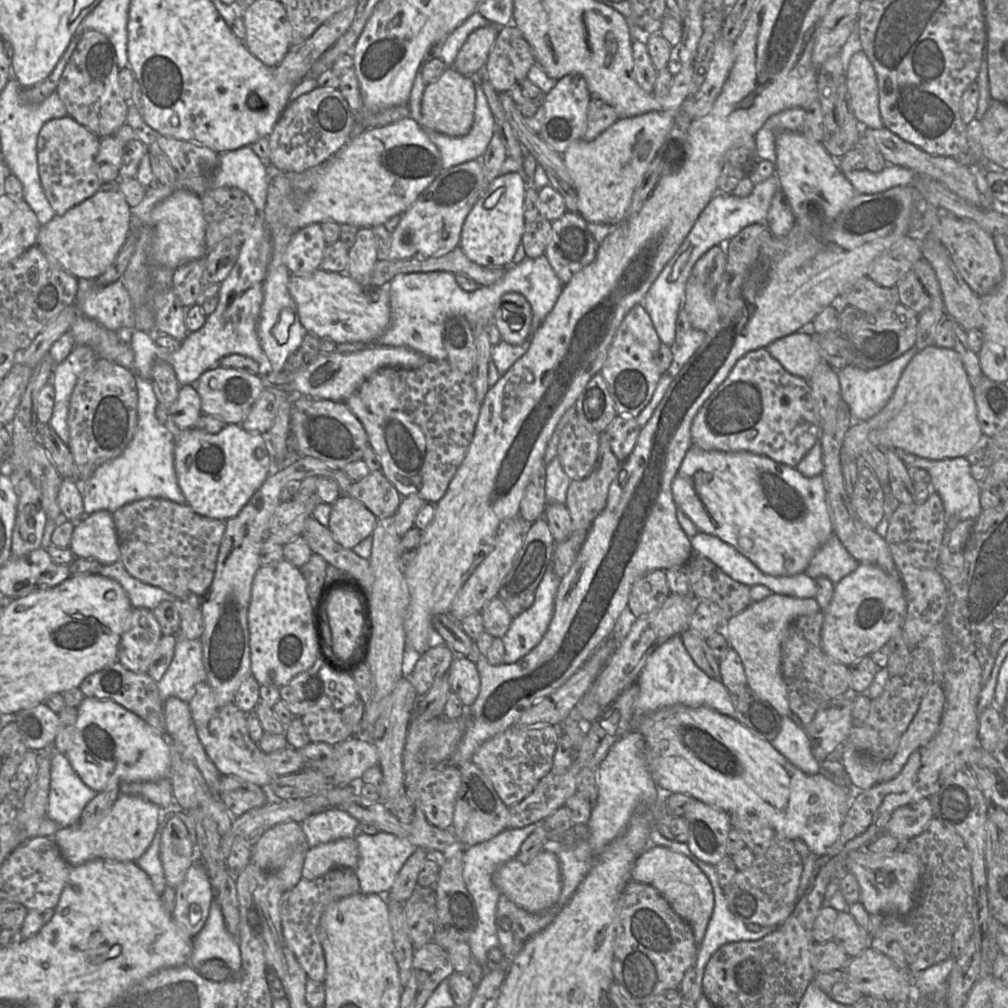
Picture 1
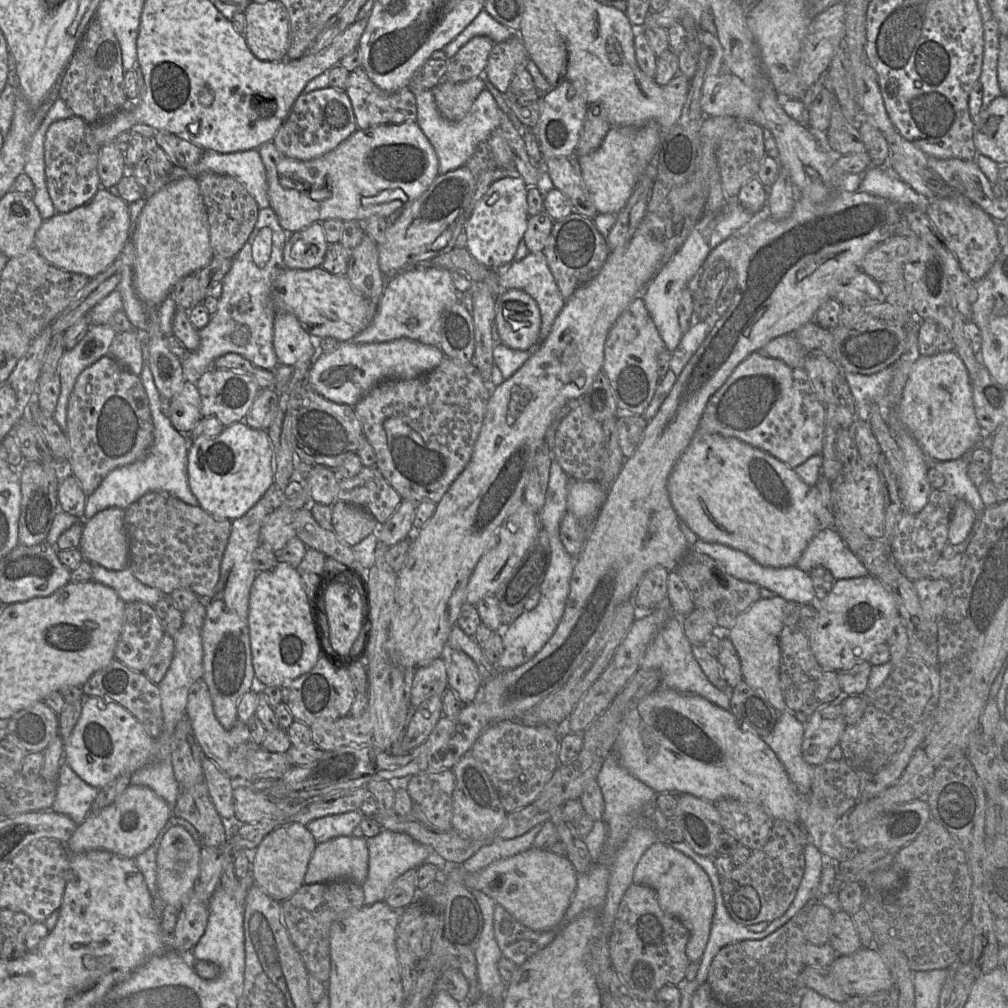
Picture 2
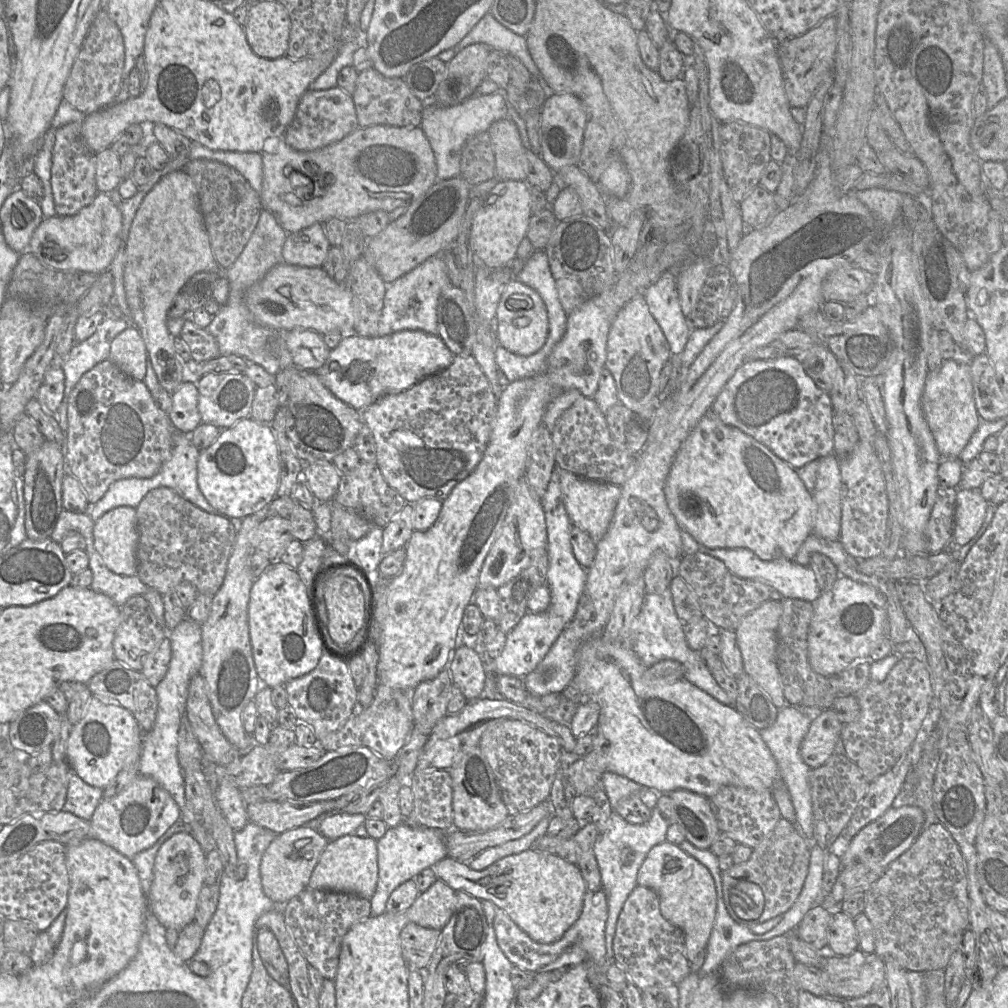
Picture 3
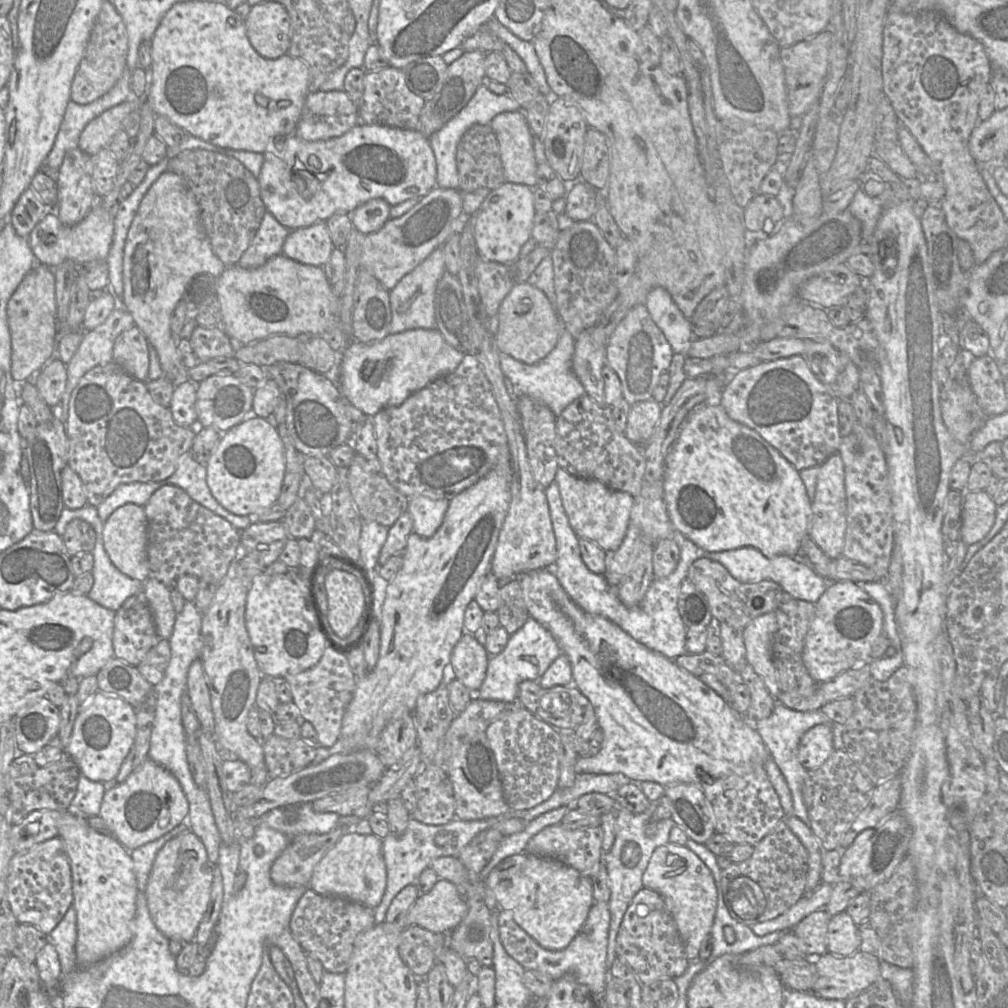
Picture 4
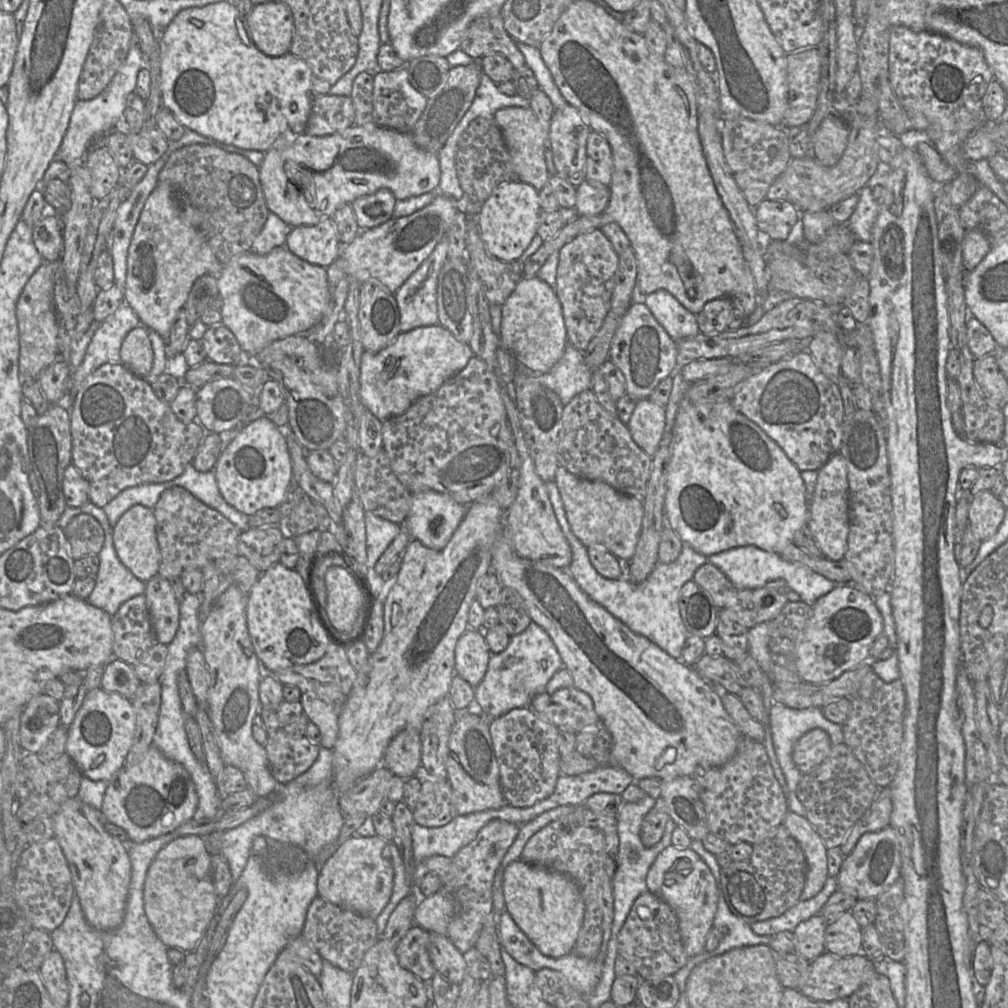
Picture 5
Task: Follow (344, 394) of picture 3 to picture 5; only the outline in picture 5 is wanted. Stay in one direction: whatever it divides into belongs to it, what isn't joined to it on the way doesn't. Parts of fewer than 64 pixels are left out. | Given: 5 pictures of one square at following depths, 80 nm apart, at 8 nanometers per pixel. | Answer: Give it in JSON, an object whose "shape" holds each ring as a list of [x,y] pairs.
{"shape":[[[441,325],[418,327],[400,333],[389,346],[378,353],[364,350],[360,366],[361,401],[365,408],[380,421],[402,415],[418,399],[434,393],[449,378],[461,371],[473,356],[468,343],[458,341],[448,329]]]}

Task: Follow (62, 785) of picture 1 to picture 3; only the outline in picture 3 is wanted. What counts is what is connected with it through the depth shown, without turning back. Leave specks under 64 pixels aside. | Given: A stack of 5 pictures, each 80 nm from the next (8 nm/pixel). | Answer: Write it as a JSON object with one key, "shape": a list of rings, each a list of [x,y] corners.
{"shape":[[[74,771],[69,772],[68,779],[63,810],[89,821],[103,798],[103,789],[87,784]]]}

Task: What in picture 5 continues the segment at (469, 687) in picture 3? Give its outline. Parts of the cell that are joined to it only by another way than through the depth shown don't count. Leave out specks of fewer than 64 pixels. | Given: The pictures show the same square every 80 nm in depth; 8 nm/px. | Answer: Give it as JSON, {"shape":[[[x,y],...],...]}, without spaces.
{"shape":[[[468,628],[456,643],[454,657],[455,674],[476,688],[487,672],[491,657],[484,633]]]}

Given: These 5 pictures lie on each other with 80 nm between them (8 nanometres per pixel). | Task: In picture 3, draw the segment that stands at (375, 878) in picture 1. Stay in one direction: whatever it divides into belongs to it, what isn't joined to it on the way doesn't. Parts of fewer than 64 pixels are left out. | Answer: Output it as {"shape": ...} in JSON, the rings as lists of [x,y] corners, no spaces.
{"shape":[[[404,821],[396,827],[388,827],[385,834],[377,840],[378,882],[370,899],[371,916],[379,916],[386,912],[388,898],[398,886],[414,879],[422,870],[447,857],[443,832]]]}

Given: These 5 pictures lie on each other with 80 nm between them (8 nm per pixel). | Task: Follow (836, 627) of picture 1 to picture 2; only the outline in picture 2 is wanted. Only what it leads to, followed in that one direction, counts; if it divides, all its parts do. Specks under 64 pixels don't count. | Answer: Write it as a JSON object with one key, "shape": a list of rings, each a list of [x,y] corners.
{"shape":[[[871,575],[835,581],[830,593],[816,604],[818,622],[811,634],[811,649],[828,671],[843,671],[868,660],[878,646],[887,643],[901,619],[893,595]]]}

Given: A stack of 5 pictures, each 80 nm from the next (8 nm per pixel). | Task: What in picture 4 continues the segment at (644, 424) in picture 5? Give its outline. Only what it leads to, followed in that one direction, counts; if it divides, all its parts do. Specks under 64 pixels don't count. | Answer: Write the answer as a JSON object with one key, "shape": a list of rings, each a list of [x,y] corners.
{"shape":[[[653,399],[632,405],[625,430],[627,438],[635,445],[644,445],[653,435],[661,411],[662,405]]]}

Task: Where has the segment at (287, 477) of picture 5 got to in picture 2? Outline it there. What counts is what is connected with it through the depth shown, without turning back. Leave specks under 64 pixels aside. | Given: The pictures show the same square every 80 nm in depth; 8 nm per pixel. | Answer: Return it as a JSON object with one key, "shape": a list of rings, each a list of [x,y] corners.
{"shape":[[[244,421],[234,423],[230,426],[224,427],[222,432],[217,436],[209,440],[196,440],[191,442],[188,448],[187,454],[187,475],[188,483],[192,493],[198,500],[199,506],[211,514],[216,519],[229,519],[235,520],[242,517],[246,512],[248,512],[258,500],[266,493],[266,491],[271,487],[274,482],[275,473],[275,461],[272,444],[270,442],[267,430],[253,429],[249,427]]]}

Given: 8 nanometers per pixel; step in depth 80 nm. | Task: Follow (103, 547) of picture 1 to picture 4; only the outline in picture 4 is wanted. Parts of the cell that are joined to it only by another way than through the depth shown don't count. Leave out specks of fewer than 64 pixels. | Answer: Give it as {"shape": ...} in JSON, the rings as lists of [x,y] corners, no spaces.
{"shape":[[[127,503],[117,508],[104,522],[104,549],[113,565],[126,576],[145,582],[149,578],[147,559],[147,518],[142,506]]]}

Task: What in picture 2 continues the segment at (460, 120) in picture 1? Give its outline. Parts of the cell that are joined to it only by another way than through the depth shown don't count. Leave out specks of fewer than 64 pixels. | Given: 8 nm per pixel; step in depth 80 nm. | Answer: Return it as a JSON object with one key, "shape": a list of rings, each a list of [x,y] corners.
{"shape":[[[480,76],[461,83],[441,81],[432,89],[432,93],[440,115],[448,121],[456,122],[466,116],[485,88],[485,79]]]}

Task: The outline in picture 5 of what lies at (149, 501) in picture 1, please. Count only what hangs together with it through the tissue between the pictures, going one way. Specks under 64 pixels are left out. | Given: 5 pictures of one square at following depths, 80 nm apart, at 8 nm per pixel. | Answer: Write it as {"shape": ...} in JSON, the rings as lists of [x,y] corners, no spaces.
{"shape":[[[174,486],[166,489],[153,508],[156,536],[161,552],[158,575],[167,579],[181,577],[192,569],[202,570],[213,563],[222,578],[230,578],[238,560],[240,531],[219,511],[207,506],[188,490]]]}

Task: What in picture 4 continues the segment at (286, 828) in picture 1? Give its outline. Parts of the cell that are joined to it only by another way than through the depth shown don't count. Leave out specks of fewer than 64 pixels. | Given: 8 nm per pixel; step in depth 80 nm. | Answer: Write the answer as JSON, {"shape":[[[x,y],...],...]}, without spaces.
{"shape":[[[337,826],[326,834],[304,833],[292,837],[290,844],[271,866],[270,877],[273,883],[284,887],[309,887],[315,867],[347,830],[346,827]]]}

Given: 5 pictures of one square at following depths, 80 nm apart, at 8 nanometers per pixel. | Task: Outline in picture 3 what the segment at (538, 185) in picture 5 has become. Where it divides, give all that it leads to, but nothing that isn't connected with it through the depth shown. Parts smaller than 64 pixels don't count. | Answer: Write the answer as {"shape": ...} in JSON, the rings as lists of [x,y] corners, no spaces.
{"shape":[[[507,117],[494,122],[488,133],[495,157],[495,177],[500,181],[526,181],[529,163],[516,124]]]}

